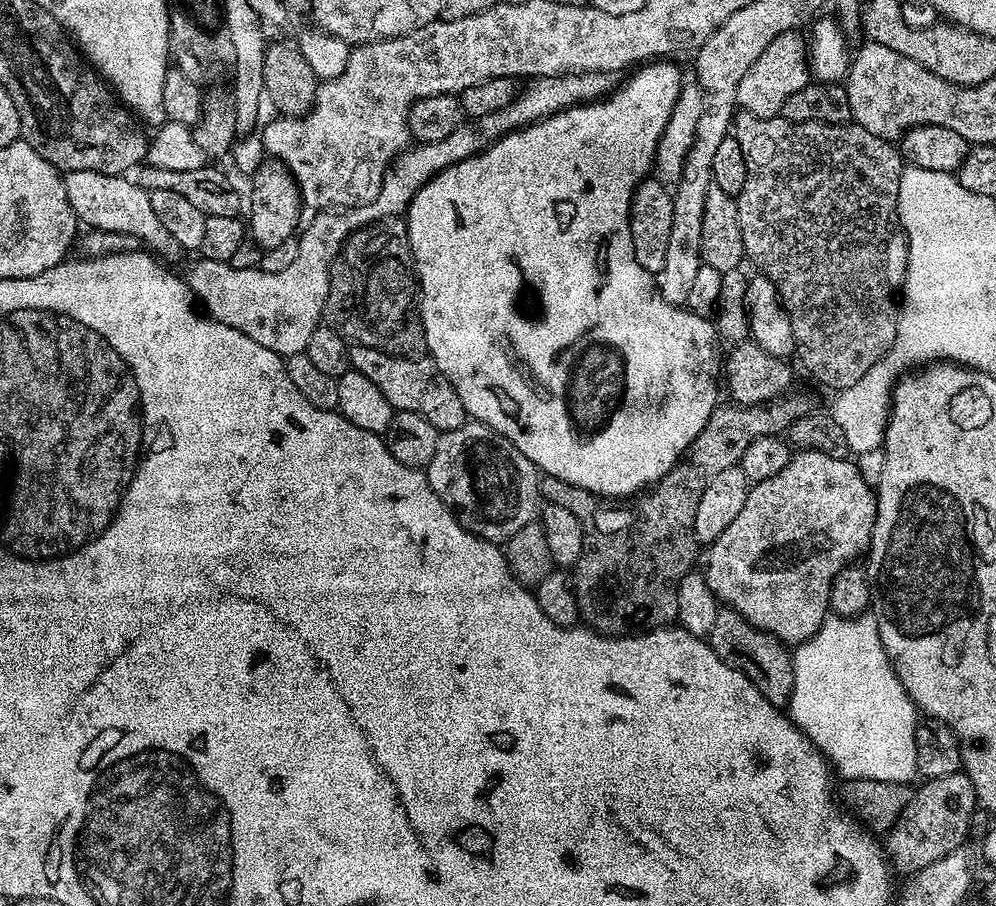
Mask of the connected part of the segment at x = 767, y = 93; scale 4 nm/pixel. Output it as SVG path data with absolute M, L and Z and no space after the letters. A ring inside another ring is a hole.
M791 30L783 32L762 54L758 56L758 62L746 70L742 82L738 82L737 105L743 111L754 114L758 118L770 120L780 116L782 106L786 106L786 100L790 94L802 90L810 82L809 53L806 51L805 37L799 36L799 31Z

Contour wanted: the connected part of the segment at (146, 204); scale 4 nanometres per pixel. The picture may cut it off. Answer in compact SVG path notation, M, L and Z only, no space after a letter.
M78 170L64 176L66 198L70 198L70 206L74 210L77 221L81 225L97 232L117 232L123 236L132 236L141 245L150 249L157 257L181 255L182 249L170 230L162 226L158 214L154 214L154 206L150 206L150 193L141 188L135 179L127 175L111 176L94 170Z

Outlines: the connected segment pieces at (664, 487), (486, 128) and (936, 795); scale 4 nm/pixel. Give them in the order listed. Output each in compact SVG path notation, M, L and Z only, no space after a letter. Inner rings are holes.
M777 398L767 404L732 408L718 406L680 463L644 494L649 496L641 495L633 508L596 508L598 500L593 493L562 478L540 476L540 494L547 503L566 506L581 518L592 516L586 547L570 576L580 620L587 627L601 634L624 634L629 629L647 630L677 623L678 586L682 578L693 571L695 564L692 563L698 549L694 534L698 498L702 498L702 490L706 490L708 480L714 478L714 474L739 465L750 442L763 436L787 433L795 420L813 411L808 400L788 399Z
M567 72L565 76L537 76L517 91L516 97L502 110L486 114L482 118L465 123L454 134L442 138L442 142L417 143L409 146L392 161L384 185L376 200L359 204L357 208L328 211L320 210L308 225L303 225L298 236L298 255L286 270L262 274L259 267L238 270L226 260L196 258L188 268L186 283L193 297L202 305L211 319L222 322L246 338L254 338L258 346L274 350L274 354L299 356L310 342L310 334L322 323L324 303L328 297L330 270L345 240L353 232L374 224L378 220L399 217L407 213L408 203L426 182L430 182L443 168L454 166L466 158L484 151L507 132L535 124L546 116L572 108L576 104L595 102L611 93L613 77L606 72ZM416 147L416 148L415 148ZM304 232L304 233L303 233ZM201 300L201 301L200 301Z
M963 770L946 774L946 778L924 780L921 785L913 791L910 806L902 810L902 818L898 818L886 836L886 856L897 873L915 874L938 862L938 858L961 851L965 847L964 839L968 836L972 815L978 809L974 782L970 782L967 772Z

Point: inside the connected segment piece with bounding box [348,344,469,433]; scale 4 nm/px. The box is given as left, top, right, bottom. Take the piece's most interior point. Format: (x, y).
(414, 384)

